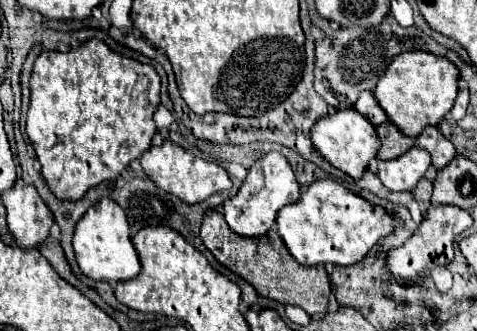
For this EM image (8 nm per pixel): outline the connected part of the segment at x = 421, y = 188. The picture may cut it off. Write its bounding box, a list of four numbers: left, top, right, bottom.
[413,179,433,213]

